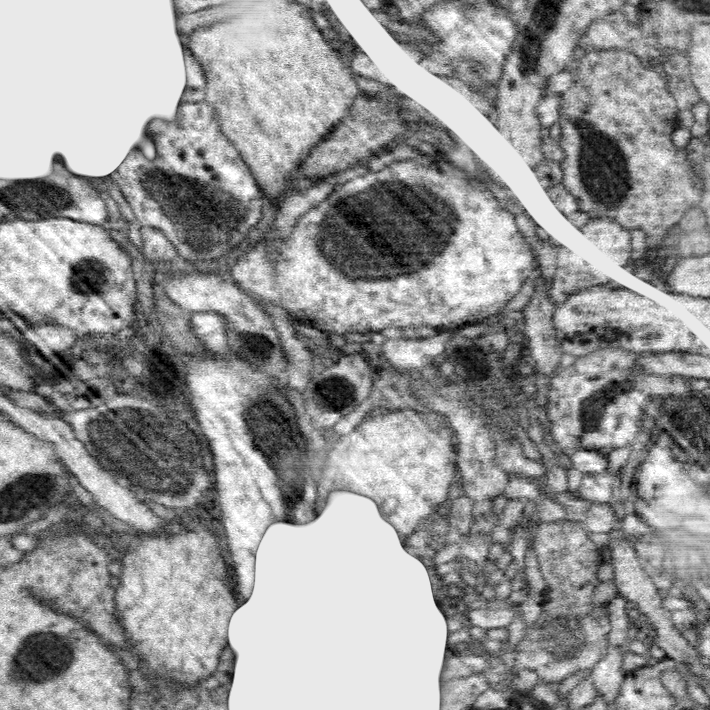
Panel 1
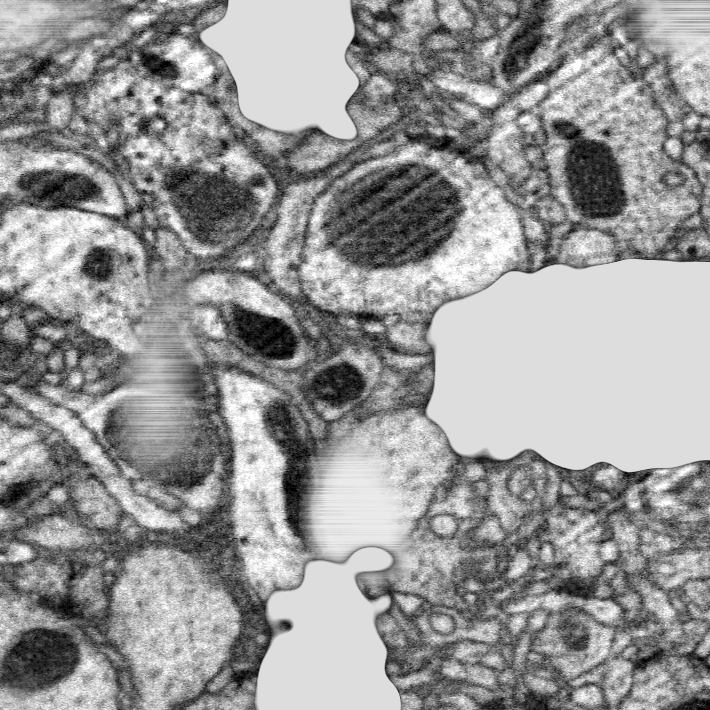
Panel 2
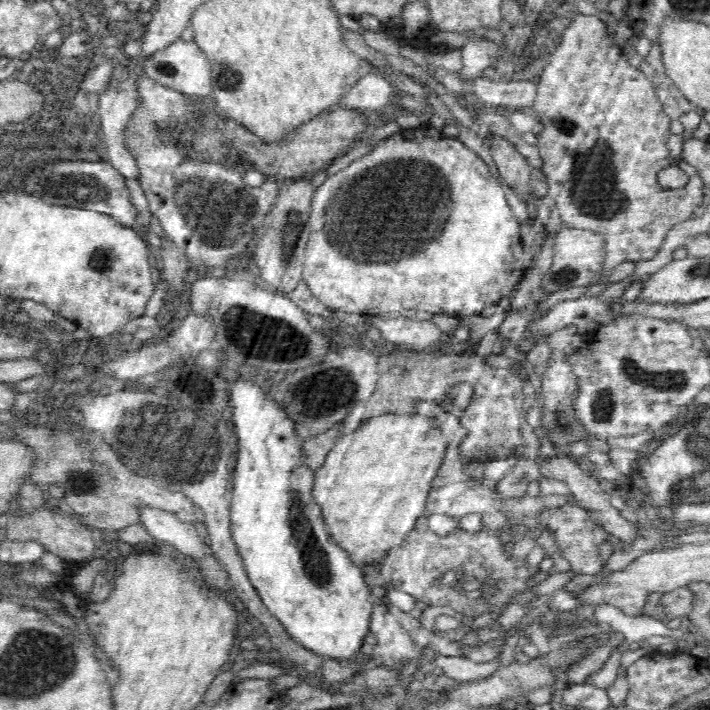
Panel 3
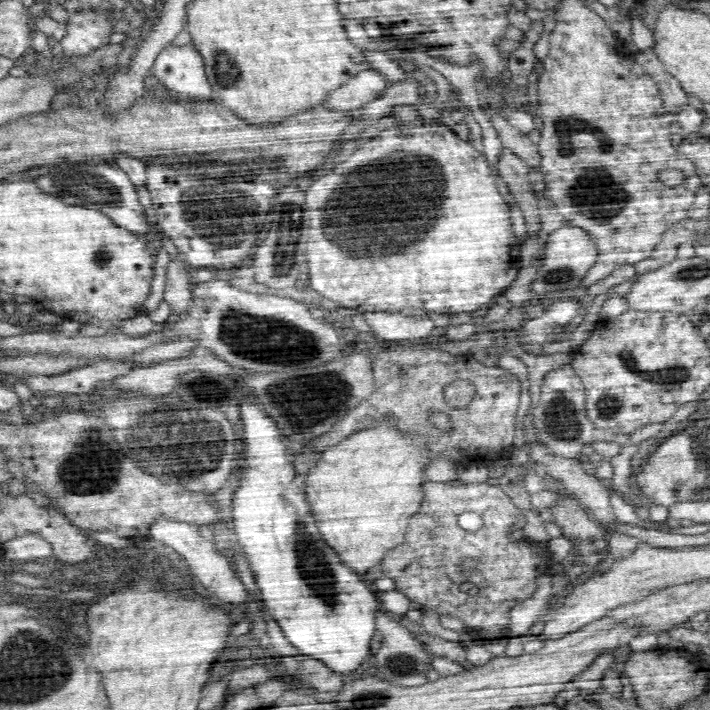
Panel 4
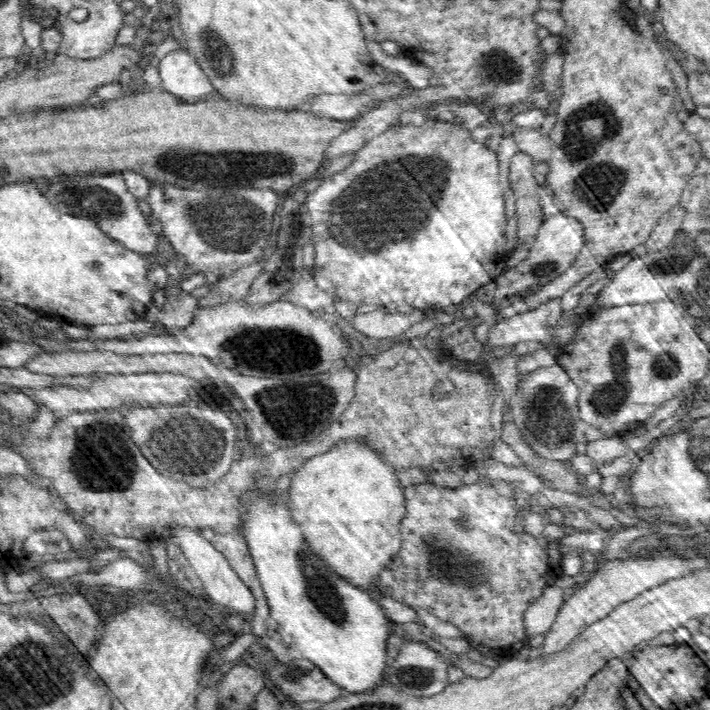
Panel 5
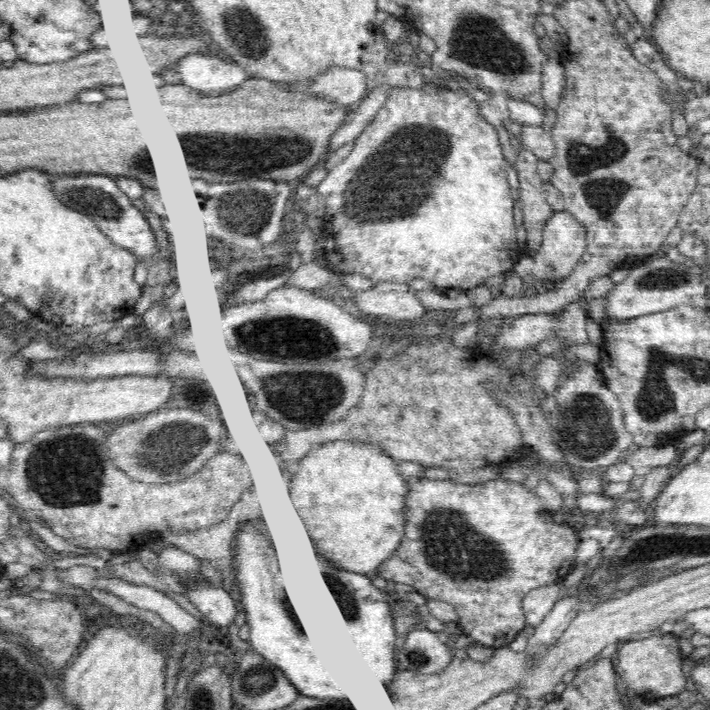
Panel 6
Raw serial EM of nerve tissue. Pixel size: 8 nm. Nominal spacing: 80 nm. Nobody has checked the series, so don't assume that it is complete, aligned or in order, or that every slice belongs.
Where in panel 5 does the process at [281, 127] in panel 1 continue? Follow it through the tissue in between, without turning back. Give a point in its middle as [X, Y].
[268, 33]

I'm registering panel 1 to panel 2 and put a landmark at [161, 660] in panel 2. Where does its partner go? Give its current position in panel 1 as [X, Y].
[159, 662]

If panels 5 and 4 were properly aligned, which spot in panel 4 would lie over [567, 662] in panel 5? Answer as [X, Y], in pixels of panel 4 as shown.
[558, 659]

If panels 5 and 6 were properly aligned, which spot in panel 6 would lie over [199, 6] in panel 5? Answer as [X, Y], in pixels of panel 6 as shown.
[230, 1]

